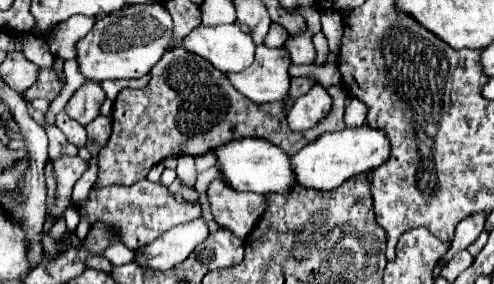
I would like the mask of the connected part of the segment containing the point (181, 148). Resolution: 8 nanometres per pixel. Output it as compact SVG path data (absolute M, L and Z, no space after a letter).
M174 47L152 67L146 87L122 89L118 93L112 109L112 137L108 147L100 151L94 189L106 185L132 185L146 179L148 169L170 155L196 157L242 137L260 137L282 147L288 155L296 155L322 133L342 131L346 127L344 112L348 92L342 87L331 86L333 102L326 121L320 121L308 135L292 133L286 115L282 113L284 101L256 105L236 91L234 85L230 85L230 79L218 69L212 69L200 55Z

